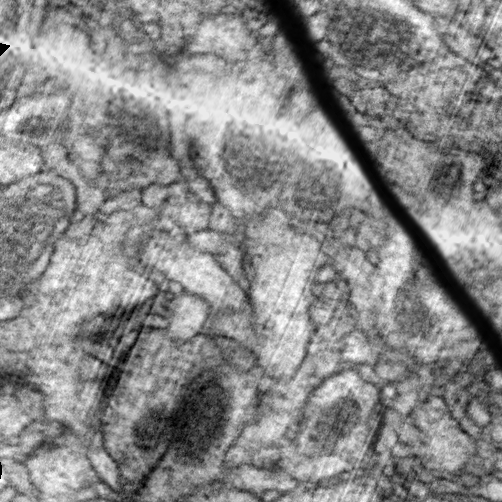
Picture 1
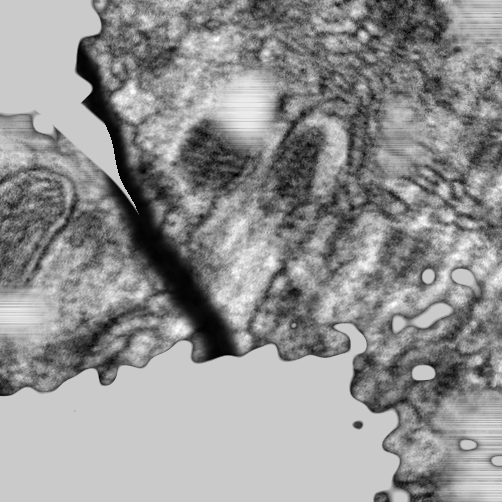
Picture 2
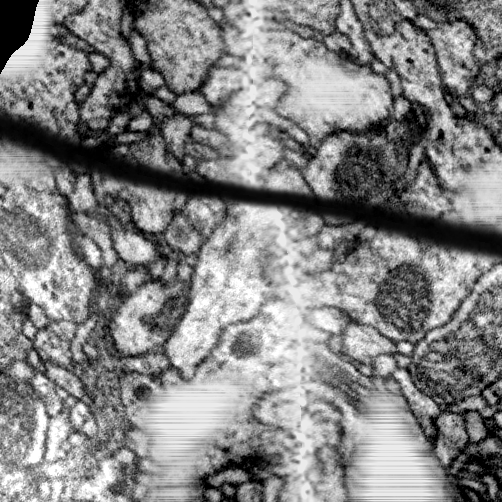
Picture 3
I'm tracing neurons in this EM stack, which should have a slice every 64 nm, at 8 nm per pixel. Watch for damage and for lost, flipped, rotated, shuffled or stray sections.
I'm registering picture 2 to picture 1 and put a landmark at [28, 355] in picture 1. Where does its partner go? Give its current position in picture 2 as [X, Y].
[3, 369]

